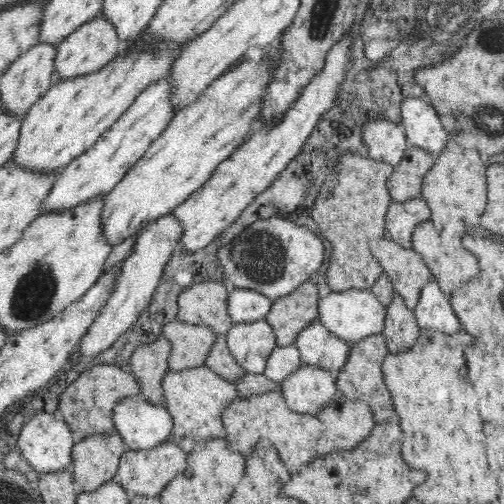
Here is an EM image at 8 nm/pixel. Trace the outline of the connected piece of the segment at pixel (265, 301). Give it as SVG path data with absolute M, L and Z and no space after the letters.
M234 289L228 294L226 313L233 323L250 323L266 318L273 300L255 290Z

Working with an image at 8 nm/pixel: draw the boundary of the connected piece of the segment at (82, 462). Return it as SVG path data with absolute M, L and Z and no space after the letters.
M117 432L84 437L71 451L71 472L79 490L94 491L115 480L119 460L126 451Z

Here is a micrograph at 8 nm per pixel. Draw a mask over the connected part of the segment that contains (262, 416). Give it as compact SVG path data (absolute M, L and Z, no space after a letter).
M270 390L250 397L239 396L222 411L222 421L228 432L228 444L242 454L250 454L260 438L268 438L280 452L280 458L290 472L294 472L298 466L306 466L306 462L312 462L312 458L318 458L315 448L323 434L322 424L314 415L290 410L281 391Z

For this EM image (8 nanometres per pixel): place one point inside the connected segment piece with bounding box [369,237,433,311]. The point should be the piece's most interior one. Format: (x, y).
(407, 270)

